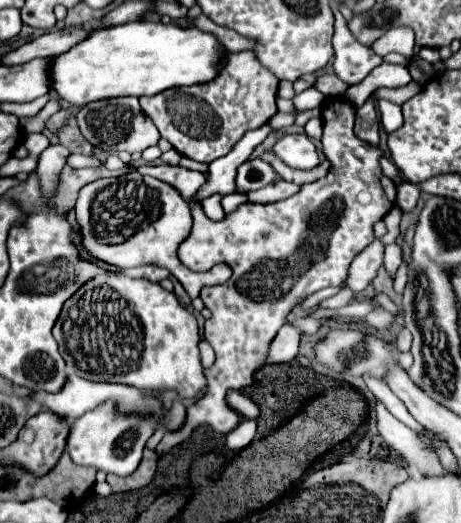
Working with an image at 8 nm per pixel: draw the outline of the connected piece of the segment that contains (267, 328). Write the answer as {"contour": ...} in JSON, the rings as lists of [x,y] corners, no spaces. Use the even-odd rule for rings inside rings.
{"contour":[[[327,97],[321,105],[323,109],[323,153],[329,159],[331,167],[329,173],[323,179],[317,179],[313,183],[307,183],[301,187],[301,191],[289,199],[277,201],[277,203],[267,203],[267,205],[257,205],[257,203],[243,203],[239,205],[233,213],[227,213],[225,219],[221,221],[209,221],[205,217],[201,203],[194,199],[195,193],[205,185],[205,175],[197,171],[189,171],[185,167],[173,167],[173,165],[141,165],[137,167],[139,173],[151,175],[159,181],[175,185],[175,189],[189,203],[191,217],[193,217],[193,227],[189,237],[179,245],[177,257],[179,261],[189,267],[191,271],[209,271],[217,263],[227,263],[233,269],[233,275],[227,283],[217,285],[217,287],[205,287],[201,291],[201,299],[207,309],[211,309],[211,319],[205,321],[205,333],[203,337],[211,343],[217,359],[211,369],[205,369],[207,375],[207,393],[203,399],[193,403],[187,409],[187,423],[181,431],[175,433],[165,433],[161,443],[157,445],[157,453],[163,455],[181,441],[185,441],[191,431],[207,423],[211,425],[217,433],[229,433],[237,423],[239,415],[227,407],[225,395],[227,391],[243,389],[253,383],[253,373],[255,369],[265,365],[265,351],[269,347],[269,341],[273,341],[275,333],[285,325],[285,317],[293,307],[297,307],[303,299],[313,295],[315,291],[323,287],[339,287],[347,279],[347,269],[349,263],[357,253],[361,253],[373,239],[373,225],[385,217],[395,205],[395,183],[383,175],[379,157],[381,149],[373,147],[353,135],[353,119],[355,119],[355,107],[345,99],[345,97]]]}

